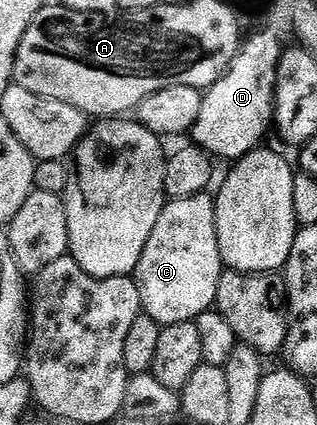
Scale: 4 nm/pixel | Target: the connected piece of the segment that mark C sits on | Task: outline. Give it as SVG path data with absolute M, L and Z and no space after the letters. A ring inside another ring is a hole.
M214 197L170 199L137 263L135 279L144 315L162 326L196 321L216 305L222 271Z

